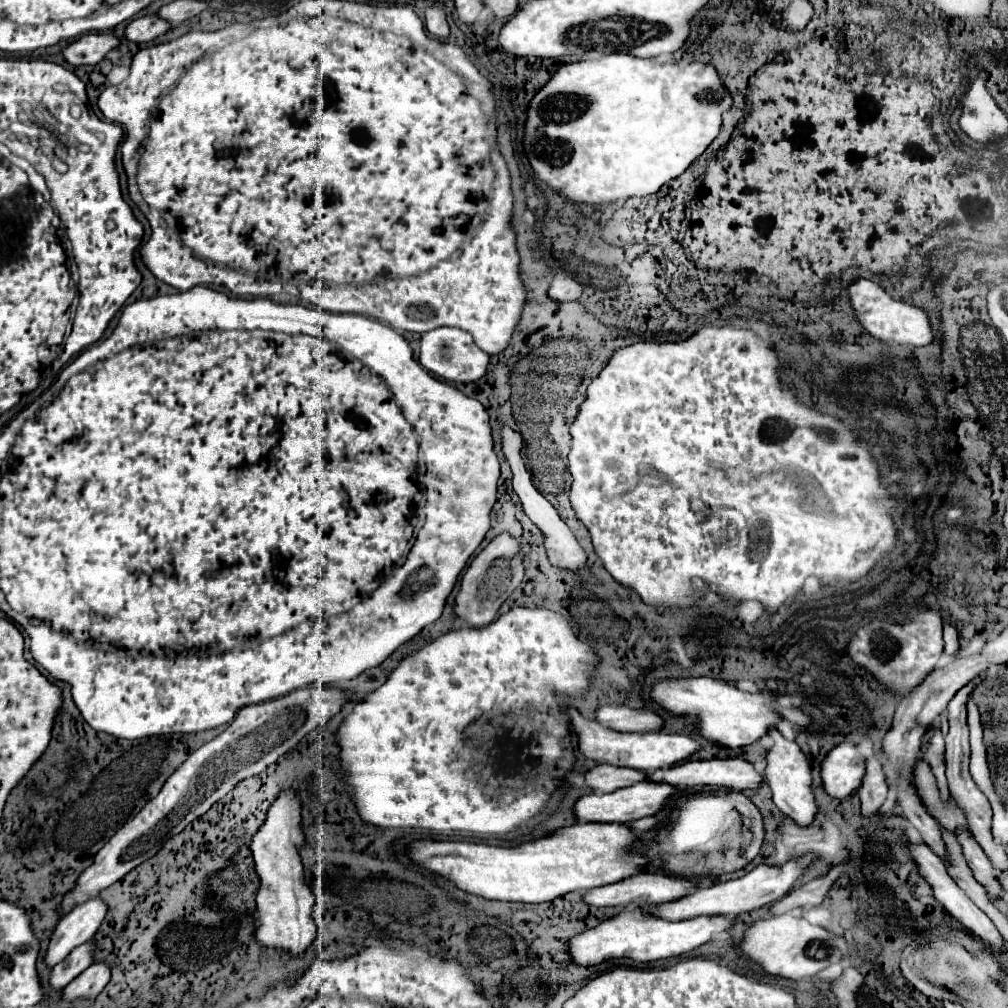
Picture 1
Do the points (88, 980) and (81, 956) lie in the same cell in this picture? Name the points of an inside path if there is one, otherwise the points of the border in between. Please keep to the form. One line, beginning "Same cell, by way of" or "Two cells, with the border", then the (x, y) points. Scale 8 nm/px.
Two cells, with the border (61, 992), (92, 963)

